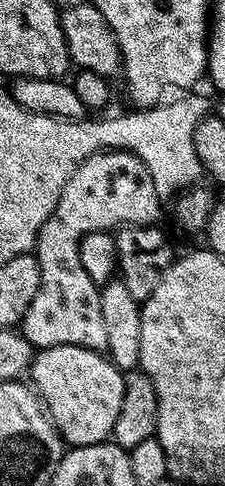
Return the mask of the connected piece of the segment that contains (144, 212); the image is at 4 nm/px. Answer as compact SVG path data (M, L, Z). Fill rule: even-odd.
M122 149L94 153L77 167L77 171L73 171L73 175L69 175L61 191L61 199L57 199L57 207L53 207L35 240L33 252L41 267L41 283L37 287L37 295L33 295L33 303L29 303L29 311L25 311L21 326L23 338L29 344L34 345L36 350L54 345L80 345L96 351L106 350L107 336L101 316L100 286L95 285L93 279L89 279L85 267L81 267L79 240L90 233L118 231L128 225L155 225L159 217L159 204L159 192L153 183L153 175L145 171L145 163L141 163L137 155L125 153Z

